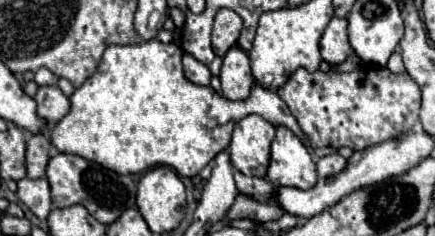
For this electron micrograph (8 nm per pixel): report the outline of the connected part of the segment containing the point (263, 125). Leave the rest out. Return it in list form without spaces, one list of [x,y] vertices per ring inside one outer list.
[[[248,114],[242,118],[230,142],[230,160],[244,176],[266,176],[270,162],[270,142],[274,140],[276,128],[258,114]]]

